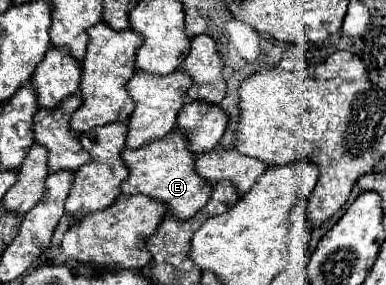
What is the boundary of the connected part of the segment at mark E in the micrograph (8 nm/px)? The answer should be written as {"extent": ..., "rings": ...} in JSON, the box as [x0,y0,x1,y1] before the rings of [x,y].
{"extent":[120,129,212,219],"rings":[[[172,129],[162,141],[154,141],[142,149],[124,149],[122,161],[128,165],[128,177],[122,181],[120,191],[124,195],[148,195],[160,201],[168,215],[190,219],[206,205],[212,191],[212,185],[194,173],[194,159],[184,133],[178,129]]]}

